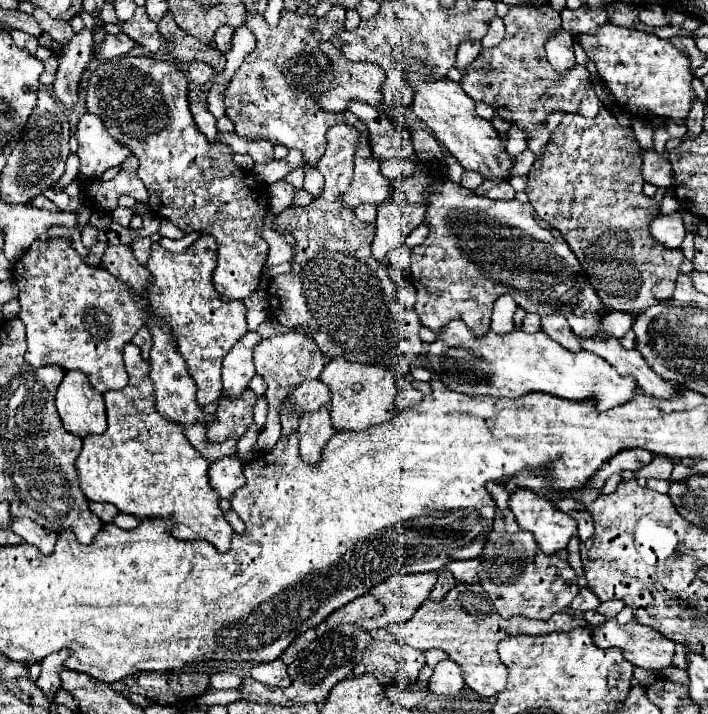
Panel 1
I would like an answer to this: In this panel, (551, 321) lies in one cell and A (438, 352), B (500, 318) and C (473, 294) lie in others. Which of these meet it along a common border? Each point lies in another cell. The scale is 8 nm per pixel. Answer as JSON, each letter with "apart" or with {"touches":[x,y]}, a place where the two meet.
{"A":{"touches":[559,342]},"B":"apart","C":{"touches":[566,320]}}

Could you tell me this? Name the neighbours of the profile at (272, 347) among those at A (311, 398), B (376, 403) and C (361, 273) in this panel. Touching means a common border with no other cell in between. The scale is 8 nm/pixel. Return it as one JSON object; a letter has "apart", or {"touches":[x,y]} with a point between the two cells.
{"A":{"touches":[300,383]},"B":{"touches":[322,369]},"C":{"touches":[318,347]}}

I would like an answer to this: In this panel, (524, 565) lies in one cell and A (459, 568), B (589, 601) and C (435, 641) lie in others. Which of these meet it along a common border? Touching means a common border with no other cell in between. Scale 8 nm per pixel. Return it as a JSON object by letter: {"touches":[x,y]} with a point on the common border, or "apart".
{"A":{"touches":[477,569]},"B":{"touches":[574,597]},"C":{"touches":[514,615]}}

